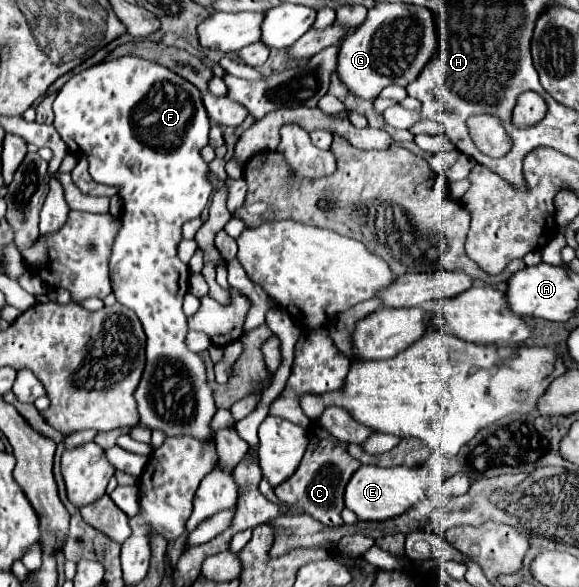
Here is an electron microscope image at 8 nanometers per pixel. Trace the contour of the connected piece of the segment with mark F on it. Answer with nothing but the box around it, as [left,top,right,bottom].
[54,55,216,441]

